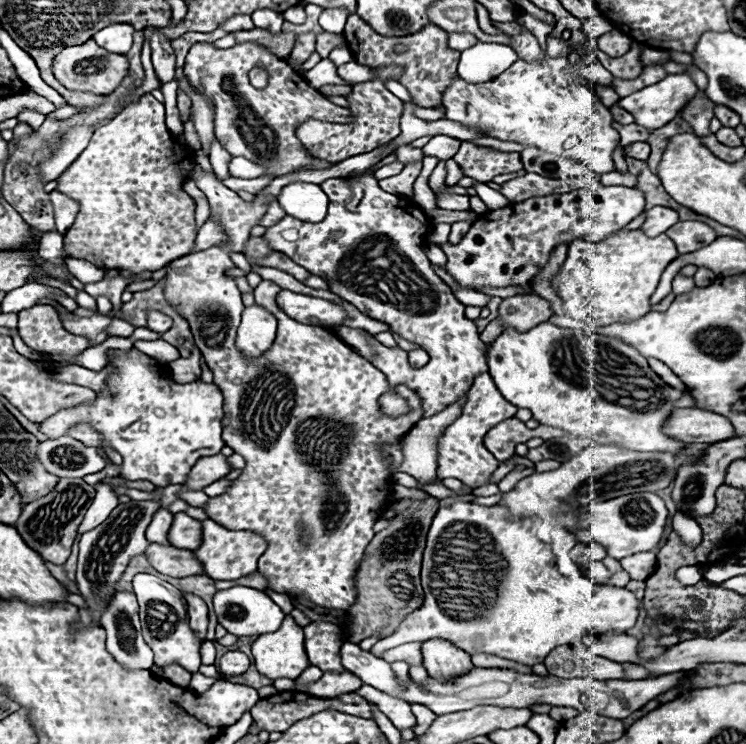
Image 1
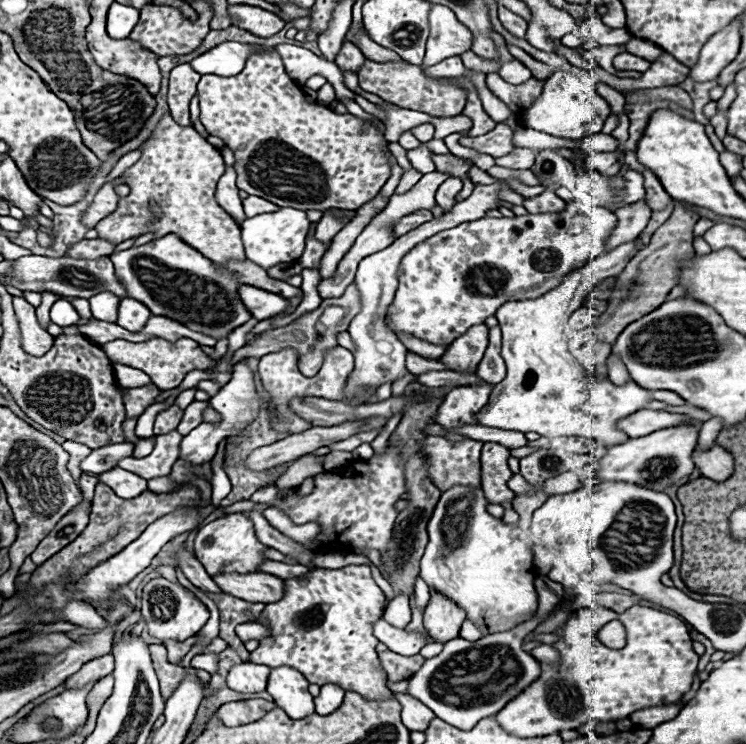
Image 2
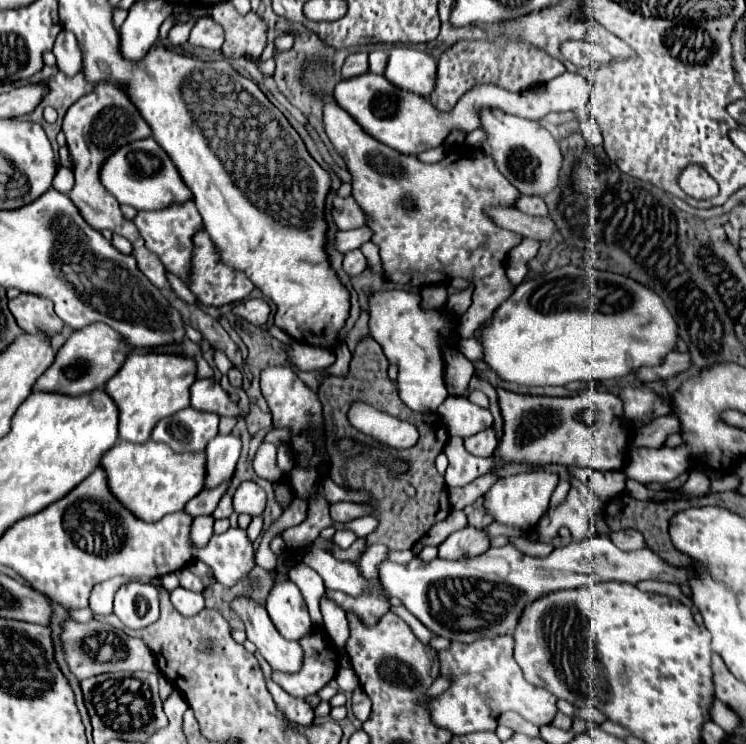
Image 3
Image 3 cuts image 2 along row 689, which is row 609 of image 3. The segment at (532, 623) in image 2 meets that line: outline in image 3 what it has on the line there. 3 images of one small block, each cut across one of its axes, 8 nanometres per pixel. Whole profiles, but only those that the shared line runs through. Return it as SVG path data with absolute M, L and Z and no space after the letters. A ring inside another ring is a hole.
M606 536L570 542L564 548L556 548L546 558L528 556L512 544L506 544L502 548L488 548L488 552L476 558L454 562L434 558L426 564L412 558L406 566L388 560L378 564L378 582L390 596L400 598L402 604L436 636L464 644L512 634L526 606L550 592L582 588L592 582L608 580L636 584L646 578L682 586L698 576L688 568L670 568L670 564L658 560L650 550L622 552L612 540L606 540Z

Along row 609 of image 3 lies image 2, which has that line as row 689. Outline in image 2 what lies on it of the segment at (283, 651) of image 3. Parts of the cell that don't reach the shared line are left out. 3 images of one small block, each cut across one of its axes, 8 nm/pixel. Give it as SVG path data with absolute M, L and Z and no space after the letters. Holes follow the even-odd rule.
M240 662L230 668L226 676L228 688L236 692L262 692L268 682L270 668L254 662Z

